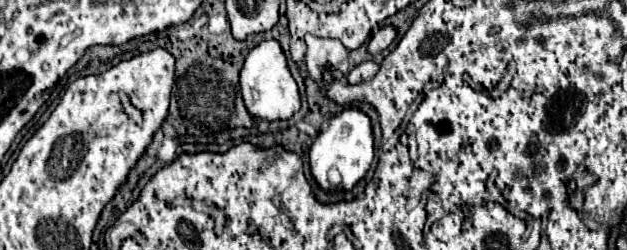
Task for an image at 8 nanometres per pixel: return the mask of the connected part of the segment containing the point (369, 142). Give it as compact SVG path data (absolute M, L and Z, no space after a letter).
M355 105L341 109L329 125L317 135L309 149L309 163L311 163L311 173L315 181L321 185L321 189L329 191L329 169L337 167L341 173L341 187L351 189L359 179L363 179L373 163L373 129L371 129L371 119Z

